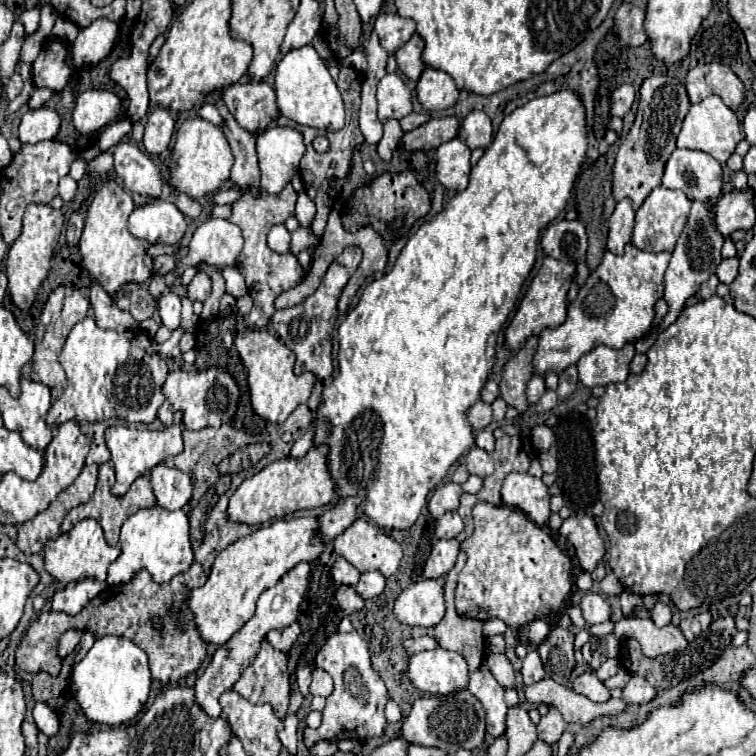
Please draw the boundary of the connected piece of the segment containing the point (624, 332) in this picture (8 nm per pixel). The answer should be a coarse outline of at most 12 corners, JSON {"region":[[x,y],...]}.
{"region":[[606,252],[534,374],[652,330],[668,252]]}

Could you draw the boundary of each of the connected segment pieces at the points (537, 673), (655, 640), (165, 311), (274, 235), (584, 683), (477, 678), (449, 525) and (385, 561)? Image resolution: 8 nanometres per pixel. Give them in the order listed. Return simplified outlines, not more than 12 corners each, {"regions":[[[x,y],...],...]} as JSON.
{"regions":[[[530,648],[520,672],[530,686],[546,676],[540,656]],[[622,618],[618,640],[636,638],[648,658],[688,646],[674,622]],[[166,290],[158,314],[168,330],[180,328],[180,296]],[[274,226],[268,234],[268,246],[278,254],[290,250],[290,232]],[[580,674],[572,684],[576,694],[592,702],[610,700],[596,674]],[[480,666],[468,692],[486,710],[486,730],[502,736],[508,706],[504,688]],[[458,512],[436,520],[436,538],[454,538],[464,524]],[[364,516],[334,538],[334,552],[360,572],[386,578],[402,546]]]}

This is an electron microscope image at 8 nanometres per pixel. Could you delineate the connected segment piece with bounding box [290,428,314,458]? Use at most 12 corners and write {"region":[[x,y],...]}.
{"region":[[312,428],[294,442],[290,456],[304,456],[312,444]]}

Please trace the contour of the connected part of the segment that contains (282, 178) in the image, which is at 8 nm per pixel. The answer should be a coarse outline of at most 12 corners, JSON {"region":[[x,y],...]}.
{"region":[[272,126],[256,142],[260,188],[278,194],[299,171],[302,134]]}

